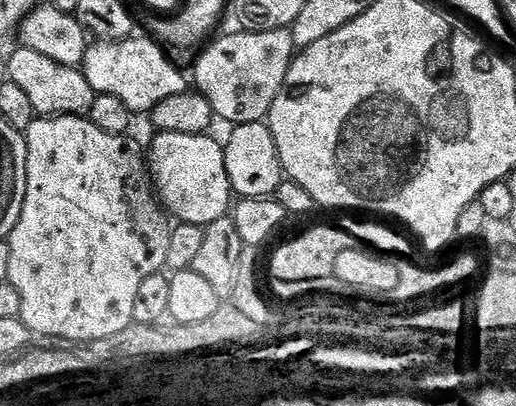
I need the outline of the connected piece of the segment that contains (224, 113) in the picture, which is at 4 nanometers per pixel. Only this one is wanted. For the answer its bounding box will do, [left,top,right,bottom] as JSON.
[194,28,297,127]

